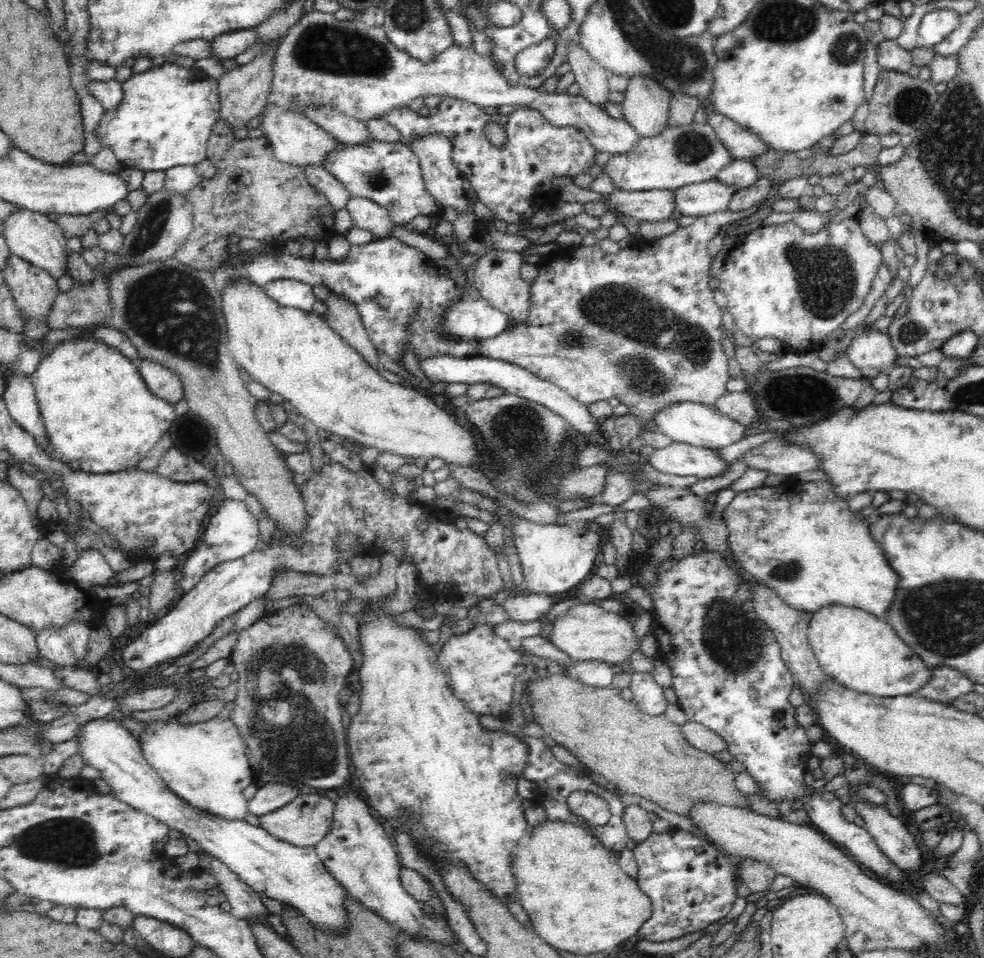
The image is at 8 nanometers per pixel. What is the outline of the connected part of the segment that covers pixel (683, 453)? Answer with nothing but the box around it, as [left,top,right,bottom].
[643,442,729,481]

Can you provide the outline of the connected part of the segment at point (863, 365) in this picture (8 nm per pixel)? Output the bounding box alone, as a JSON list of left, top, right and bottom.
[846,329,898,373]

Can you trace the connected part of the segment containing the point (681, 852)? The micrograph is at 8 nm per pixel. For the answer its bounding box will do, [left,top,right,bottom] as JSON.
[633,829,740,942]

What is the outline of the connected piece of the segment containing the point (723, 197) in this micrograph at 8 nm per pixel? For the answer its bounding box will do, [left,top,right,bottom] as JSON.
[674,179,736,217]

